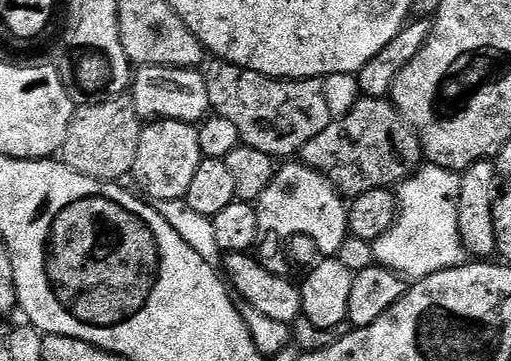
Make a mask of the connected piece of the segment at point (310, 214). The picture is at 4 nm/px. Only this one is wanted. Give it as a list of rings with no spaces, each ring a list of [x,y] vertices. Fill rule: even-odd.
[[[285,161],[273,173],[271,185],[263,189],[257,198],[257,215],[260,217],[257,234],[256,258],[271,269],[271,273],[285,275],[288,272],[289,259],[285,256],[285,242],[296,235],[306,235],[325,257],[338,254],[345,239],[350,238],[348,210],[346,200],[334,187],[326,175],[308,167],[300,161]],[[272,195],[277,195],[272,199]]]

